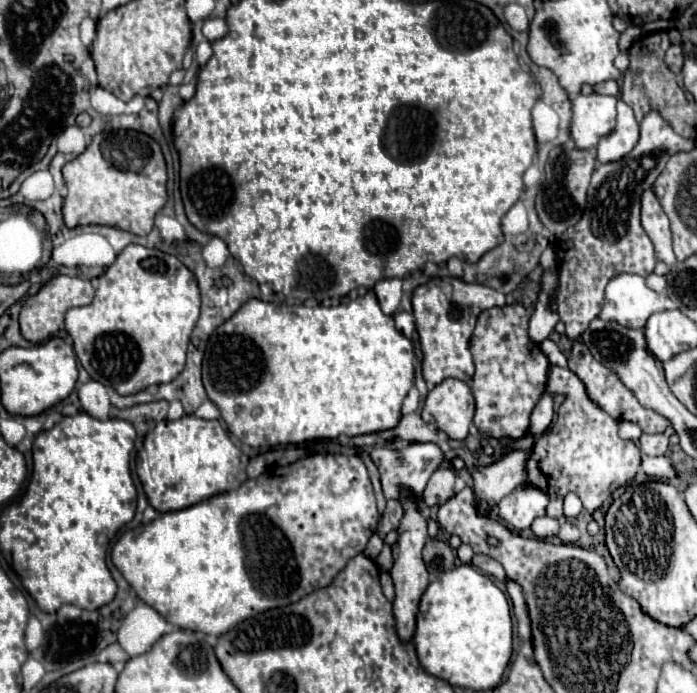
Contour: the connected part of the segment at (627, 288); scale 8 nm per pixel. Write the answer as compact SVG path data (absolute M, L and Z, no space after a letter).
M621 273L609 281L601 319L617 321L631 329L643 329L649 315L665 309L665 295L651 291L639 275Z

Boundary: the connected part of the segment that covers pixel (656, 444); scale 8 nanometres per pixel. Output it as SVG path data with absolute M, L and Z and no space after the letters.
M665 433L659 435L641 435L639 447L645 455L665 455L669 449L669 437Z

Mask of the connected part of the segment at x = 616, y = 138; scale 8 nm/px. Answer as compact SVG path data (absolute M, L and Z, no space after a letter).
M619 101L617 103L617 125L609 135L601 137L597 145L597 159L601 163L617 161L635 147L637 139L639 139L639 125L633 117L633 109L625 105L623 101Z

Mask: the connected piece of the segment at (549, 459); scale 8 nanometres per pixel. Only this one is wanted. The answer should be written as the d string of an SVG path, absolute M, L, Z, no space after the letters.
M551 367L547 381L567 383L567 391L555 425L535 441L531 457L527 459L527 485L547 493L549 517L561 517L561 499L565 499L567 493L579 495L583 507L593 513L617 487L633 481L639 471L641 451L633 441L617 435L617 421L587 395L583 381L573 371Z

